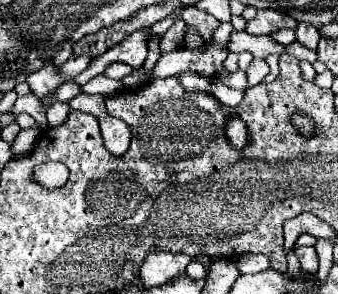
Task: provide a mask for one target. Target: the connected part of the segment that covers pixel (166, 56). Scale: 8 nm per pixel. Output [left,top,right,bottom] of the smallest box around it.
[143,21,233,83]

